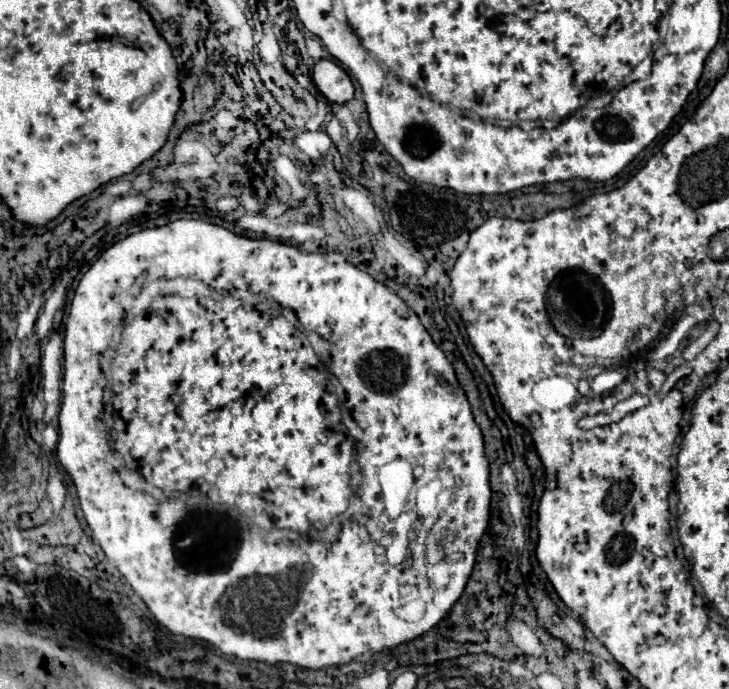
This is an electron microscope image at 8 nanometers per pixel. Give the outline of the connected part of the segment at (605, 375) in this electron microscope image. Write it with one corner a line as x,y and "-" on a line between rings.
613,370
602,371
589,381
591,390
595,395
602,396
623,382
624,378
618,376
621,375
613,375

